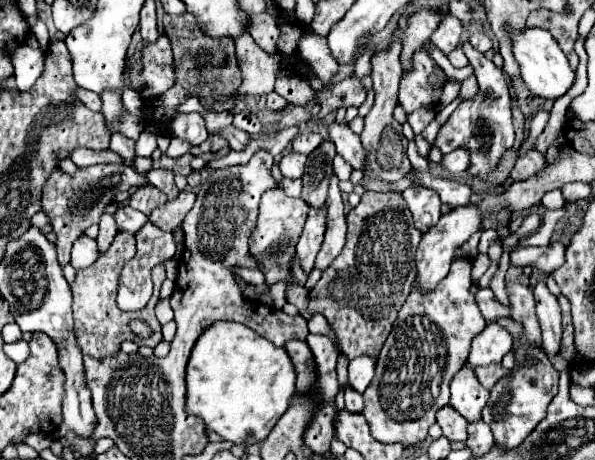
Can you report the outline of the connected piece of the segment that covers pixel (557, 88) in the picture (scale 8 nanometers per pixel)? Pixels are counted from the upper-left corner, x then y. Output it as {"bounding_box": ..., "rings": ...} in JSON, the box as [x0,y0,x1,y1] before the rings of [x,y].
{"bounding_box":[512,29,576,101],"rings":[[[524,29],[520,33],[512,33],[512,43],[514,43],[514,57],[520,63],[522,79],[526,87],[536,95],[544,99],[556,101],[562,97],[576,81],[576,71],[570,69],[566,55],[560,51],[558,43],[552,39],[552,35],[544,29]]]}

